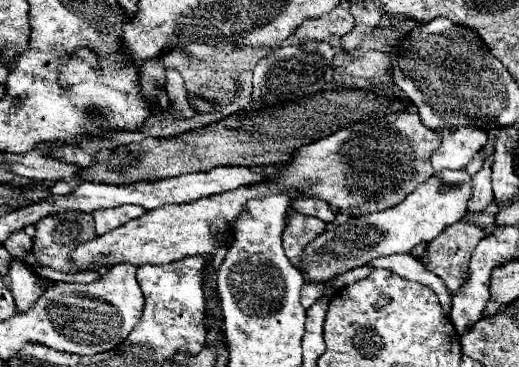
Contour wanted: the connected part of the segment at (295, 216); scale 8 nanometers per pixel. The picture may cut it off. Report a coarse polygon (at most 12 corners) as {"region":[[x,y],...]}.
{"region":[[290,211],[282,241],[288,259],[300,267],[302,249],[324,231],[316,217]]}

